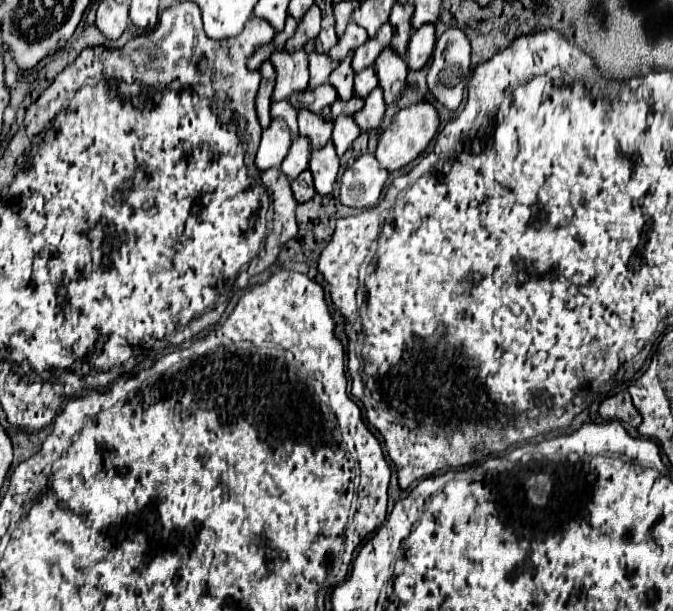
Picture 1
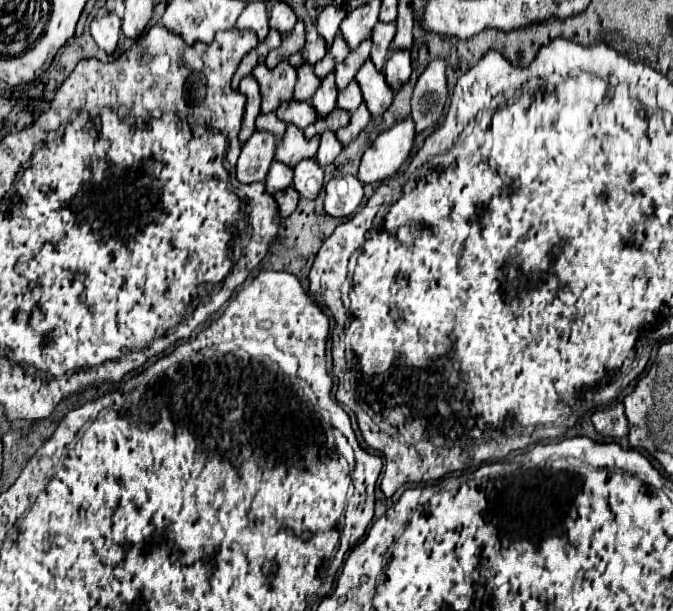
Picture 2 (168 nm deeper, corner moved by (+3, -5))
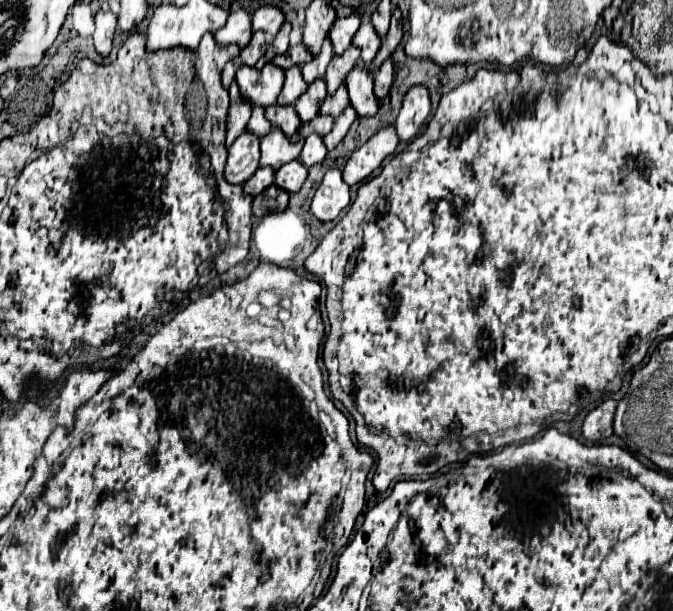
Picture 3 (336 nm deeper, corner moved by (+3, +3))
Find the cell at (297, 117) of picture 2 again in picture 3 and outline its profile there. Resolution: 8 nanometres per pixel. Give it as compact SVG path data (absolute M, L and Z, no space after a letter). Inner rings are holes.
M272 105L272 107L266 107L266 119L272 121L272 125L280 127L286 135L292 135L300 125L302 121L298 119L298 113L294 111L294 105Z

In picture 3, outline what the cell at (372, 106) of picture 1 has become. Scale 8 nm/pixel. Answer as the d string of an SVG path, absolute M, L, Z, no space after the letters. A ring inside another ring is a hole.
M346 107L346 111L336 119L334 129L324 137L326 147L328 147L328 149L334 149L334 147L336 147L336 145L346 137L346 133L348 133L350 125L352 125L356 119L358 119L358 115L356 115L354 107Z

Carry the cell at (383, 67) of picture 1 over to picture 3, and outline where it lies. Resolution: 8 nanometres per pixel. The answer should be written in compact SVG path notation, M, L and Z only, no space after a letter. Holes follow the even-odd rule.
M356 65L346 77L346 87L350 93L350 103L360 117L378 113L380 101L374 95L374 79L368 69Z

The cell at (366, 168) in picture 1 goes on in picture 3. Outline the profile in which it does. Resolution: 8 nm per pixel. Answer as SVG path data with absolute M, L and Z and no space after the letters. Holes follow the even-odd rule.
M326 171L320 187L312 199L312 213L320 221L332 221L340 215L340 211L350 203L350 185L342 179L342 171Z

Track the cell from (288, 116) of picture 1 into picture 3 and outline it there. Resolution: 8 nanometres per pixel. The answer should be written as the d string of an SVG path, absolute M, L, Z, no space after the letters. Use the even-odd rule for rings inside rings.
M258 105L254 107L248 129L252 133L258 133L260 137L264 137L264 135L268 135L272 131L272 123L266 123L266 119L264 119L264 107L258 107Z

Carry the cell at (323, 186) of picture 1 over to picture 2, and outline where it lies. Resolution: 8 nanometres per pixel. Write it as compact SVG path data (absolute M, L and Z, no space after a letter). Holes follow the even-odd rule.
M306 159L302 163L298 163L294 167L294 179L292 179L292 187L306 199L316 199L316 195L320 193L324 185L324 173L318 167L318 163L314 163L314 159Z

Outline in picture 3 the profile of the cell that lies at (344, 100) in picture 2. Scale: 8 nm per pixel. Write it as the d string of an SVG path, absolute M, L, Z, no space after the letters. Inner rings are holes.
M346 85L338 87L338 91L334 95L328 95L320 107L320 113L324 115L332 115L338 117L346 107L350 105L350 97L346 95Z

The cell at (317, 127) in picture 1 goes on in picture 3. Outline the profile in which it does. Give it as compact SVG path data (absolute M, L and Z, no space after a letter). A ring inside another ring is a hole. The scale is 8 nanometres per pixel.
M274 127L266 137L262 137L260 167L278 169L284 163L290 163L290 161L298 159L300 151L302 151L302 143L304 143L304 139L292 143L290 137L282 135L282 131L278 131L278 127Z

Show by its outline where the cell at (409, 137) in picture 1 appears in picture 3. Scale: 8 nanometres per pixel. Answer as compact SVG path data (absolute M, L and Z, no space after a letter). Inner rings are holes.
M386 125L382 127L374 137L370 137L362 147L358 147L346 167L342 169L342 175L344 175L344 181L348 185L356 185L360 183L362 179L366 179L374 169L378 169L382 165L382 161L392 155L398 147L400 139L398 139L398 133L394 131L394 125Z

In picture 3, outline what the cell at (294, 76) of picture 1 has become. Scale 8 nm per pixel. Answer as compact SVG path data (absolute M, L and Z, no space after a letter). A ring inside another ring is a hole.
M266 63L260 71L256 67L240 67L236 73L236 81L244 97L248 97L254 105L268 107L274 105L282 85L284 85L284 69Z

